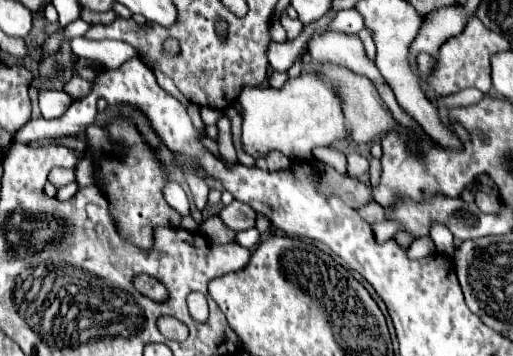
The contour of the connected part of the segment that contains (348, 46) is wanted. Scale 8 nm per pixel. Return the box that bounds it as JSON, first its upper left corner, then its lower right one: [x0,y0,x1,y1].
[304,32,432,141]

